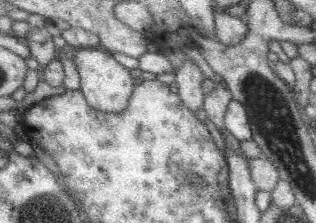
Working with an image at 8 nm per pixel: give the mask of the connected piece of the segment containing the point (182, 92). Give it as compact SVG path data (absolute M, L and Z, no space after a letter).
M190 58L182 64L177 71L175 83L177 83L180 99L190 111L201 114L205 102L205 93L202 89L202 82L205 80L204 74L200 71L197 64Z

